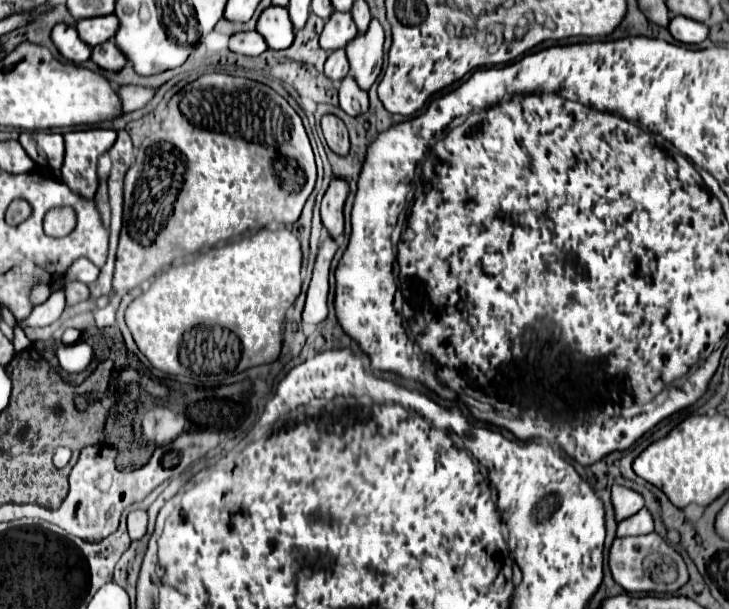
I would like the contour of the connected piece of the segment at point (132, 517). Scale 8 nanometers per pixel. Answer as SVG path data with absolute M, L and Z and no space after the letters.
M138 509L128 515L128 533L132 539L142 539L146 535L146 525L148 525L146 511Z

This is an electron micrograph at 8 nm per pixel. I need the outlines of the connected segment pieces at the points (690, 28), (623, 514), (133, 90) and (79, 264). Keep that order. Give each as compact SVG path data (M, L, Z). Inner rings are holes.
M672 17L670 25L668 25L672 37L680 43L688 43L688 45L696 45L708 39L710 35L710 27L702 25L700 21L690 21L688 17Z
M614 485L612 487L612 505L616 511L616 521L624 521L632 515L636 515L644 507L644 497L628 487Z
M130 85L130 87L120 87L118 97L122 101L122 113L130 113L130 111L142 109L154 97L154 91Z
M74 261L74 267L70 267L70 273L66 273L66 279L70 281L82 281L86 285L94 283L100 275L100 269L90 261Z

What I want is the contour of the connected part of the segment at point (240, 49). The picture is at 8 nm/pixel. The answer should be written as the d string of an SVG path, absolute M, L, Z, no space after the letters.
M248 31L234 35L230 39L230 49L240 55L262 55L268 49L268 45L258 31Z

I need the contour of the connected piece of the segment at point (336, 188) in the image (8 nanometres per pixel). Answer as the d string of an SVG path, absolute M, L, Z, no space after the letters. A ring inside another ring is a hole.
M334 179L322 199L322 223L332 239L342 237L344 233L344 215L342 207L348 195L348 185L342 179Z

